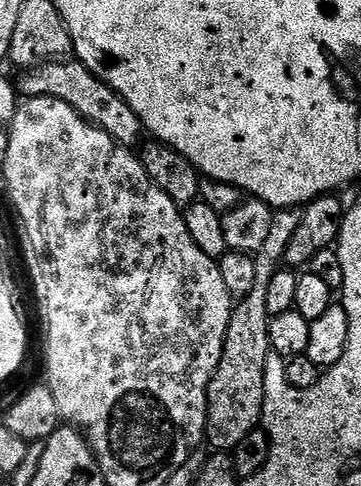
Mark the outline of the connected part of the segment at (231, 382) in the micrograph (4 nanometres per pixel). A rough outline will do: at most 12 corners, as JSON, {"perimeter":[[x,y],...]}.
{"perimeter":[[278,209],[234,304],[209,384],[207,441],[236,449],[262,424],[267,283],[303,223]]}

